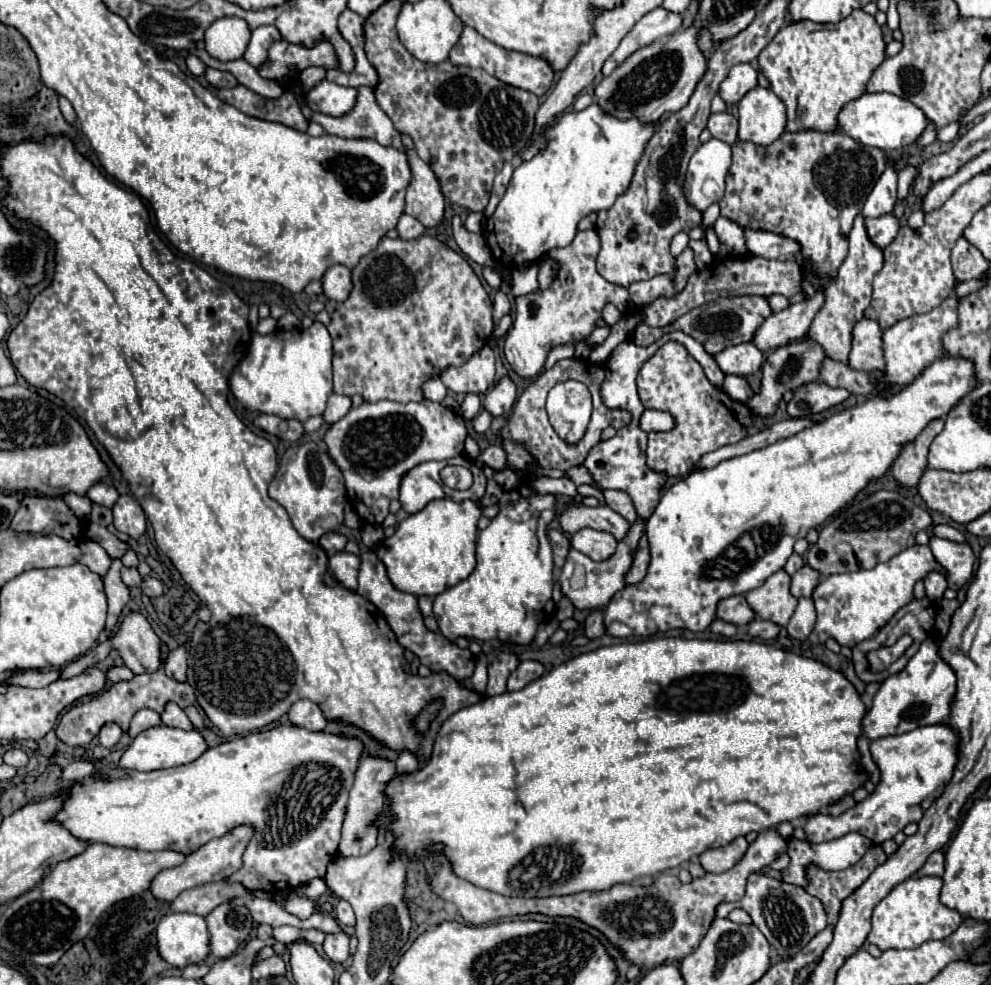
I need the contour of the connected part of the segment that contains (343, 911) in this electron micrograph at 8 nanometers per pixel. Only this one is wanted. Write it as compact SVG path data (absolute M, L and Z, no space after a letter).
M340 901L336 905L336 915L338 915L338 921L344 923L344 925L354 925L354 911L352 907L346 903L346 901Z

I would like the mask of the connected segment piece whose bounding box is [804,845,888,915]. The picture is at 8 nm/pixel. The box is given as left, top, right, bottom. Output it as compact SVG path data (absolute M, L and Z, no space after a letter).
M880 845L870 847L866 855L852 867L844 871L824 871L820 867L806 867L806 893L814 895L822 901L828 915L838 915L842 909L842 899L852 895L872 873L874 867L886 863L888 855L882 851Z

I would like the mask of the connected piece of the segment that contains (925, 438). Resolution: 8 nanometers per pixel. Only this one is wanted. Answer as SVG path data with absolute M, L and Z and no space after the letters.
M932 421L910 445L906 445L900 457L892 465L892 475L902 487L916 487L924 469L928 467L928 449L934 437L944 429L944 421Z

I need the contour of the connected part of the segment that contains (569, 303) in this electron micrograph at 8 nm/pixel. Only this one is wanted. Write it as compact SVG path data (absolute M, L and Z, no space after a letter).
M594 229L578 231L578 235L568 247L550 251L550 257L562 263L554 283L540 293L528 293L528 295L516 297L514 325L504 339L506 343L504 353L506 353L510 367L520 377L538 377L544 371L544 363L546 363L550 349L558 345L560 341L586 339L594 331L596 321L600 319L602 307L606 303L614 303L622 313L632 311L628 291L624 287L608 283L606 279L598 275L596 271L598 251L600 251L598 233Z

